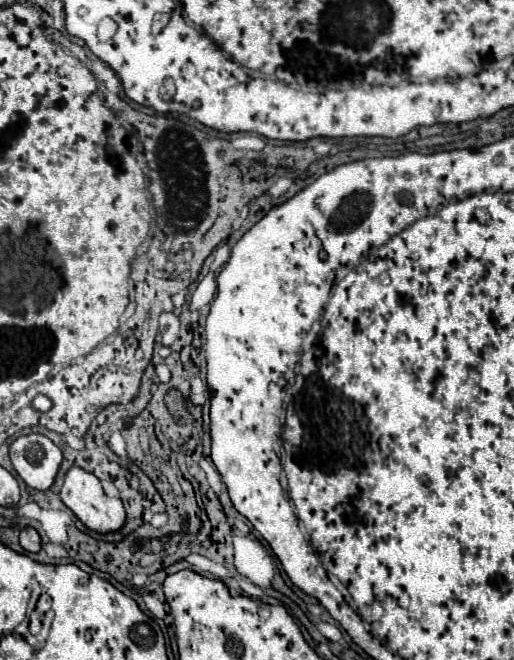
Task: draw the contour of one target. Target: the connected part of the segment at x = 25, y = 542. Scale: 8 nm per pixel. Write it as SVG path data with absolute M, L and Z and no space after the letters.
M22 528L20 530L20 544L26 552L40 552L42 542L40 542L40 534L36 534L34 528Z

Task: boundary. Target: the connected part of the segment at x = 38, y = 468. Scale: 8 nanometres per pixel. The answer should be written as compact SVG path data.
M24 434L10 444L10 460L18 476L34 490L48 490L62 462L60 448L44 434Z

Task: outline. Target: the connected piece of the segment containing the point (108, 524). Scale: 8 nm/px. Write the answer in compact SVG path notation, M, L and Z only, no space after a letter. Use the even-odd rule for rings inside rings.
M72 466L66 472L64 484L62 484L62 490L60 490L60 498L90 530L106 534L106 532L112 532L112 530L118 530L118 528L124 526L126 512L124 512L122 500L120 498L108 498L102 490L100 480L92 472L86 472L80 466Z

